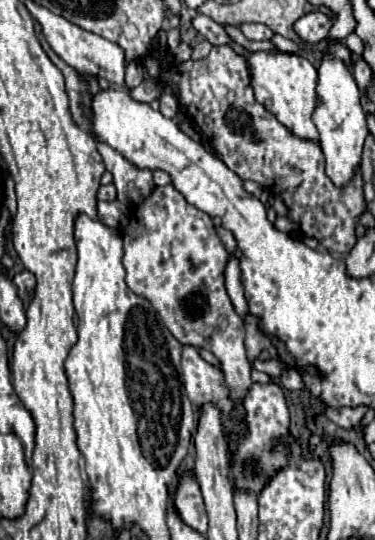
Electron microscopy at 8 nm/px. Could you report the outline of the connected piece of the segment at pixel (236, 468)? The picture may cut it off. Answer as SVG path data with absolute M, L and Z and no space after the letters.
M274 382L272 384L252 384L252 388L244 400L244 408L246 408L248 436L244 436L240 440L236 438L236 442L240 446L238 446L234 460L230 464L230 480L236 488L254 488L256 492L260 492L262 486L266 484L266 480L270 480L278 468L286 466L286 454L272 452L272 440L276 436L288 434L290 412L286 406L284 392Z

